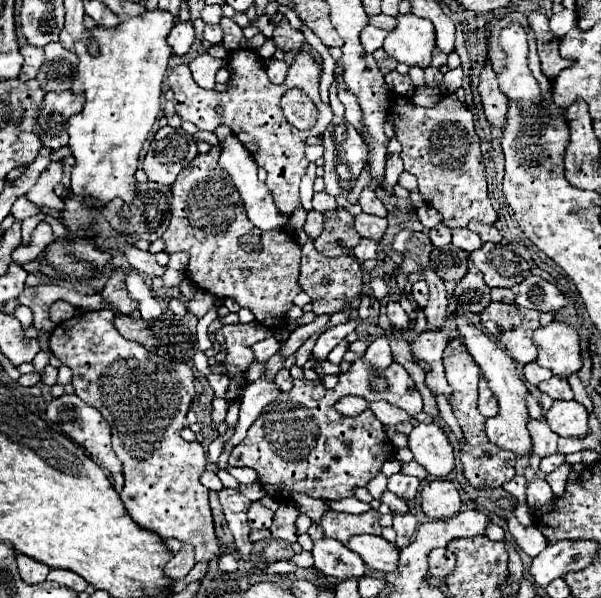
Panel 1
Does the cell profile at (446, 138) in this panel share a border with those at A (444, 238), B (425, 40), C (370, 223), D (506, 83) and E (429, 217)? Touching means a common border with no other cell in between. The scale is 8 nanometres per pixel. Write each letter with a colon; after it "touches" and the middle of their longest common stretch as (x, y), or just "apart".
A: touches (446, 225)
B: apart
C: apart
D: apart
E: touches (436, 210)

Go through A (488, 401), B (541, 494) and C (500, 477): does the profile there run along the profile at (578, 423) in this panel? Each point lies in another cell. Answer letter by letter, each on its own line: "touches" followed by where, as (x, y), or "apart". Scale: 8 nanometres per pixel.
A: apart
B: apart
C: apart

